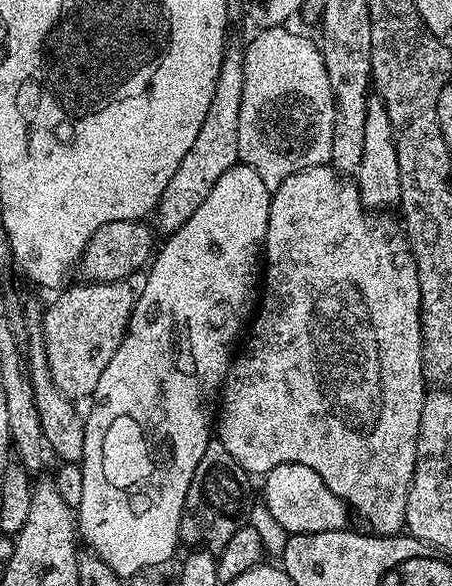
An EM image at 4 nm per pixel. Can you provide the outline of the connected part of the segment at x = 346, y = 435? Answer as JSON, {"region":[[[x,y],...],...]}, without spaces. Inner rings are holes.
{"region":[[[326,165],[321,167],[303,169],[293,176],[287,177],[271,193],[269,200],[269,220],[267,221],[267,233],[265,234],[265,242],[263,244],[263,290],[259,295],[259,306],[255,311],[253,323],[253,336],[245,343],[245,348],[240,348],[239,354],[229,364],[229,372],[225,378],[225,386],[221,389],[219,396],[219,418],[215,423],[216,434],[219,441],[227,449],[227,453],[231,453],[231,457],[235,457],[235,461],[239,466],[248,471],[250,476],[261,477],[265,472],[275,469],[275,465],[283,465],[284,463],[294,463],[295,465],[307,465],[307,469],[315,469],[315,473],[319,473],[319,477],[323,477],[323,481],[327,485],[327,489],[331,489],[331,493],[338,495],[343,502],[346,503],[357,515],[366,523],[368,530],[375,535],[395,535],[405,527],[405,514],[407,513],[407,497],[409,496],[409,486],[413,480],[415,473],[415,457],[417,456],[417,438],[419,437],[419,421],[423,417],[423,405],[427,394],[427,380],[425,378],[425,362],[421,354],[423,353],[423,337],[421,336],[421,294],[419,293],[419,277],[417,276],[417,262],[413,260],[413,252],[409,250],[409,244],[406,236],[399,233],[393,227],[385,228],[383,224],[376,223],[374,216],[370,214],[367,208],[361,204],[361,195],[357,192],[356,182],[350,181],[348,178],[342,177],[338,172],[334,171],[332,166]]]}

